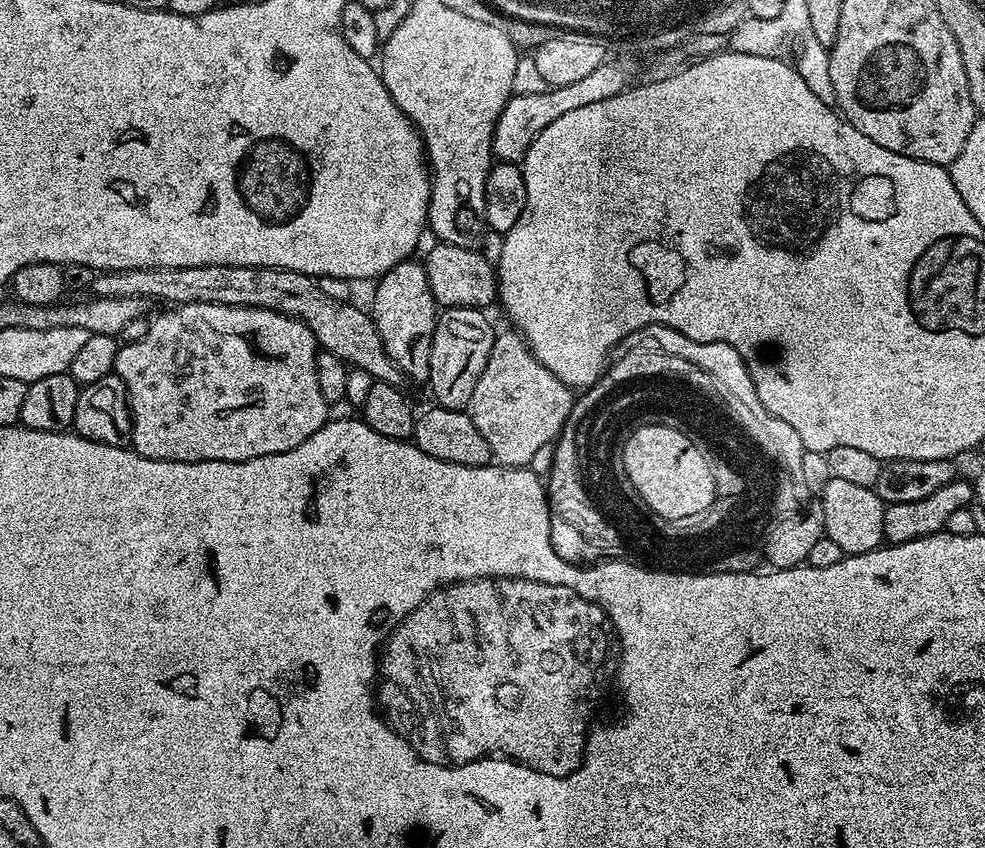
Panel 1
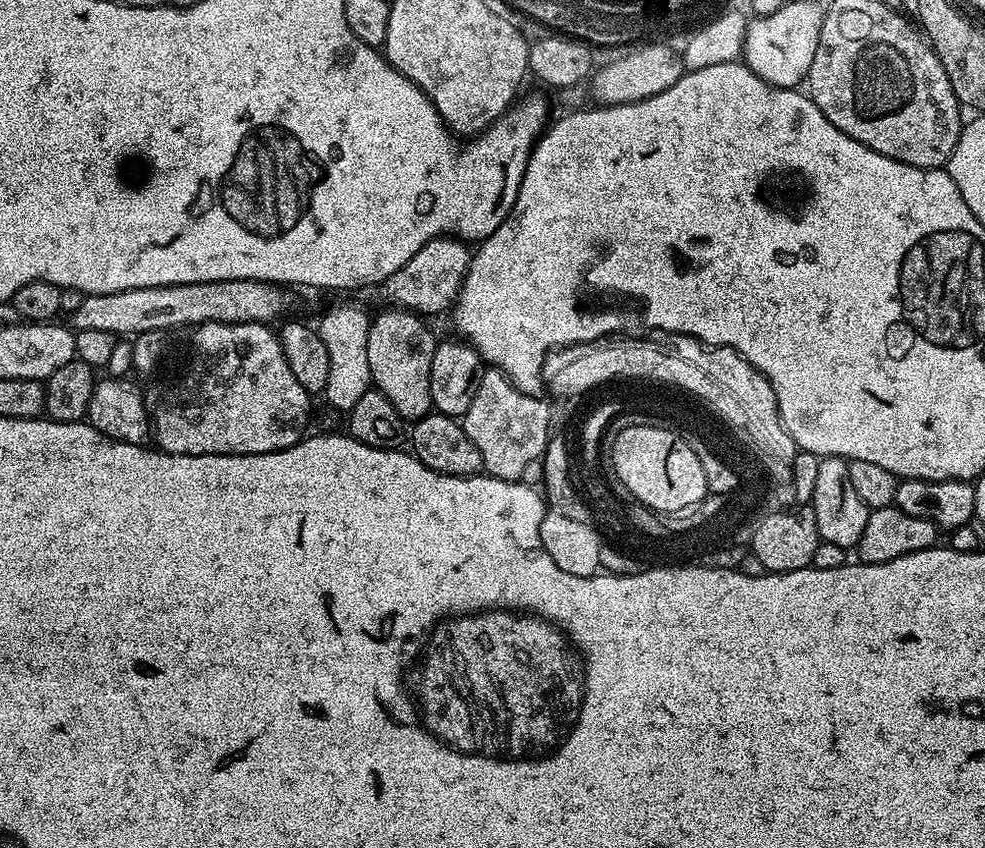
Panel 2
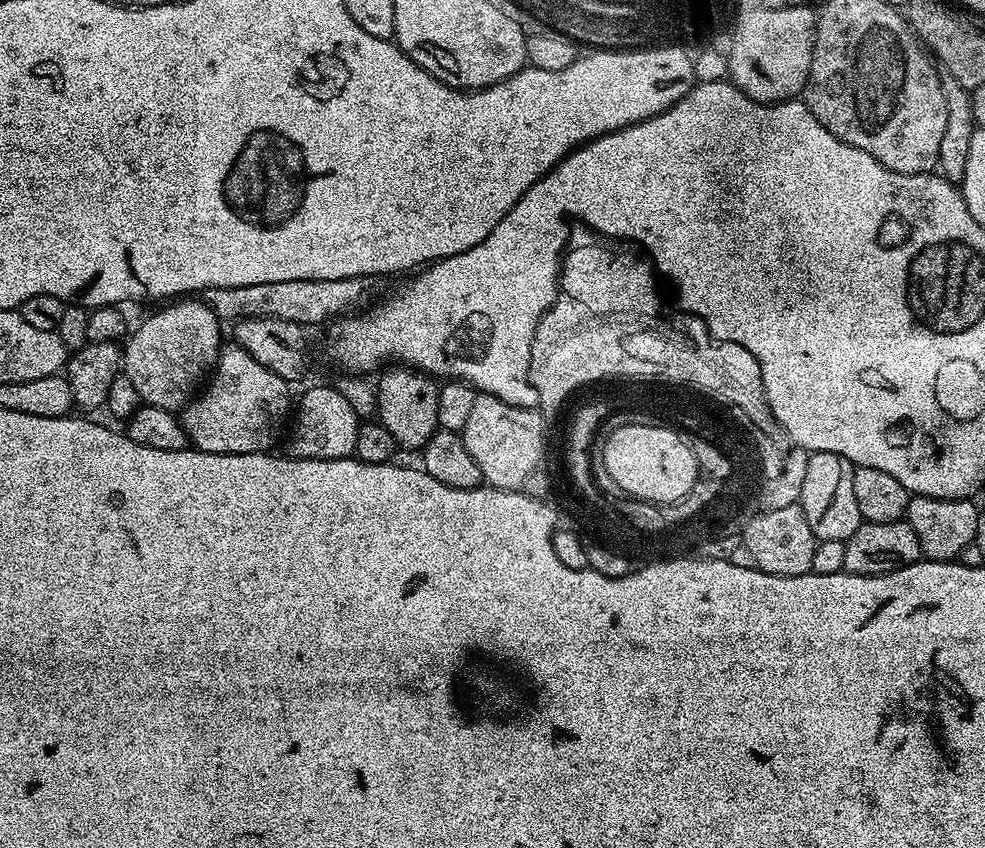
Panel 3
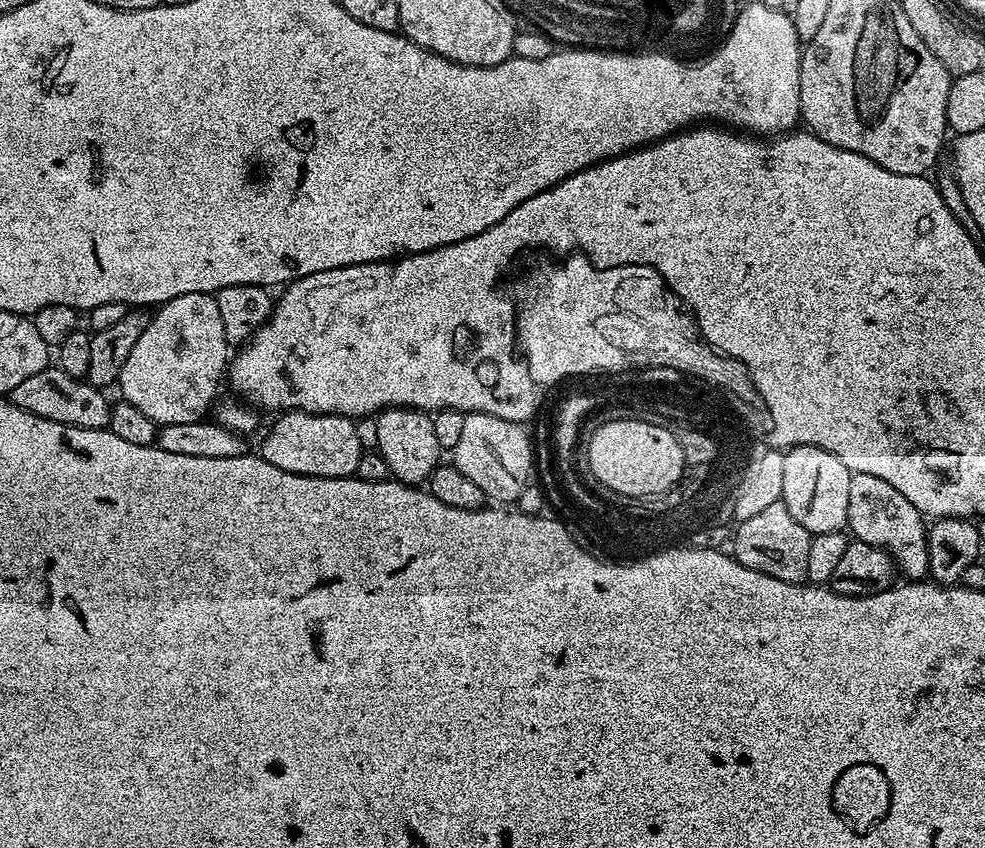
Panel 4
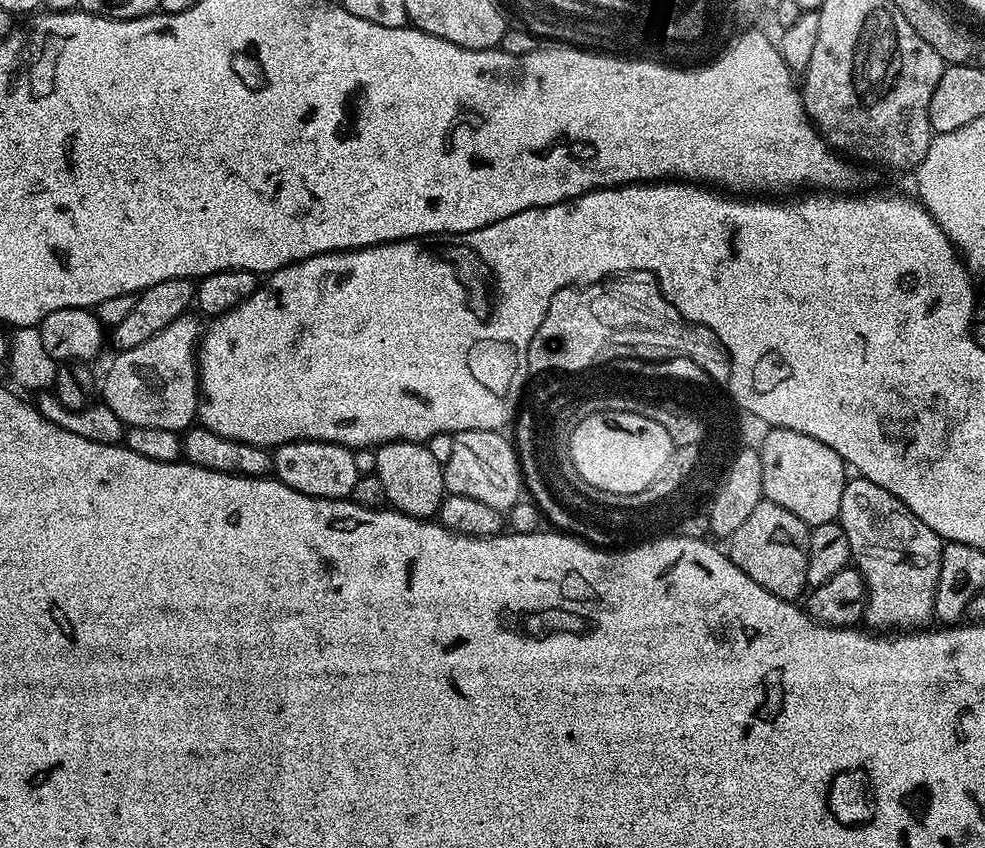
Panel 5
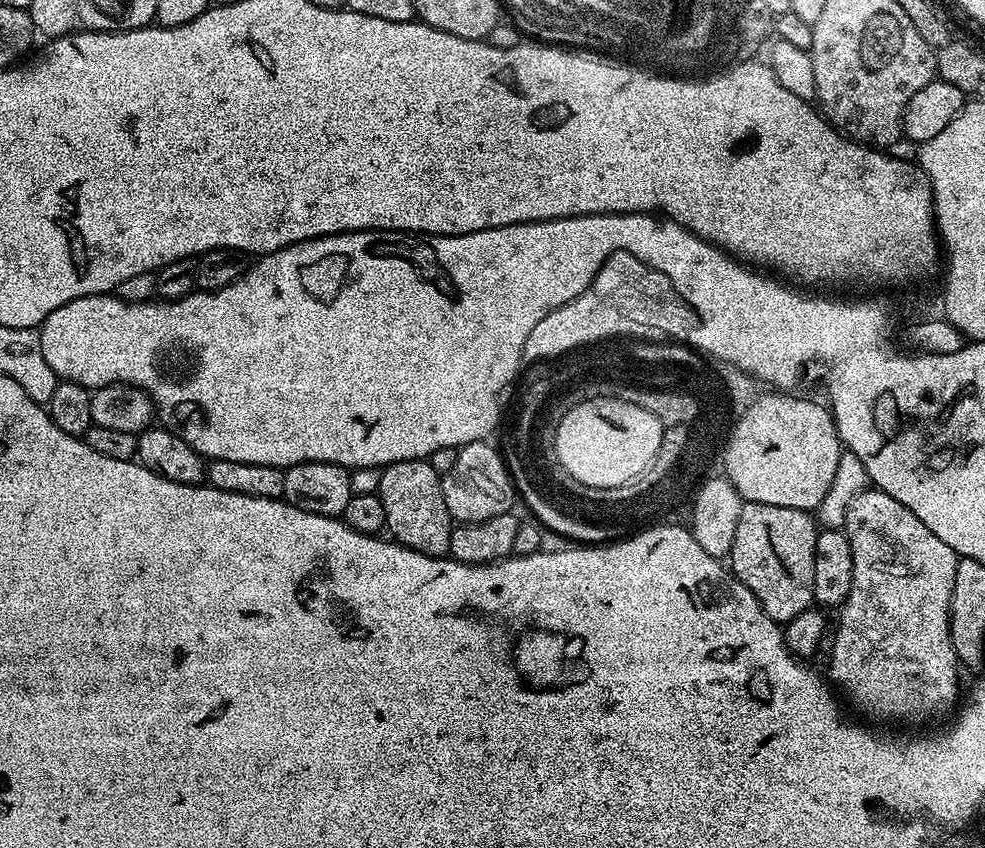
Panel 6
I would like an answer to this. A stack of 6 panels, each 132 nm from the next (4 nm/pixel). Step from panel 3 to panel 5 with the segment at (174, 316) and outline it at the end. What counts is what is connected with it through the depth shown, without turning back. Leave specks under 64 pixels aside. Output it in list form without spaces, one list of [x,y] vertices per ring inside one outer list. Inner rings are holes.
[[[190,312],[184,313],[141,346],[132,347],[114,356],[104,382],[102,378],[100,396],[102,394],[103,403],[110,406],[110,410],[114,411],[127,427],[151,426],[171,432],[182,432],[193,425],[200,401],[198,343],[202,335],[202,323],[192,315]]]

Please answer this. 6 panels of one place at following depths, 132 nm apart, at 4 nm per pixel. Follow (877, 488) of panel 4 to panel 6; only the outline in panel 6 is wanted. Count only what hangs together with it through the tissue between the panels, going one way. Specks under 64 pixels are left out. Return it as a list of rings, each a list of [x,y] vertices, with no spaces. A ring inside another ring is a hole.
[[[879,490],[864,491],[851,497],[845,512],[842,531],[848,536],[854,558],[854,582],[838,612],[840,625],[832,640],[827,675],[842,696],[844,691],[843,699],[848,699],[862,715],[869,716],[864,717],[869,721],[928,720],[948,707],[951,709],[961,695],[962,668],[952,645],[948,621],[958,557],[942,538],[926,530],[902,502]]]

